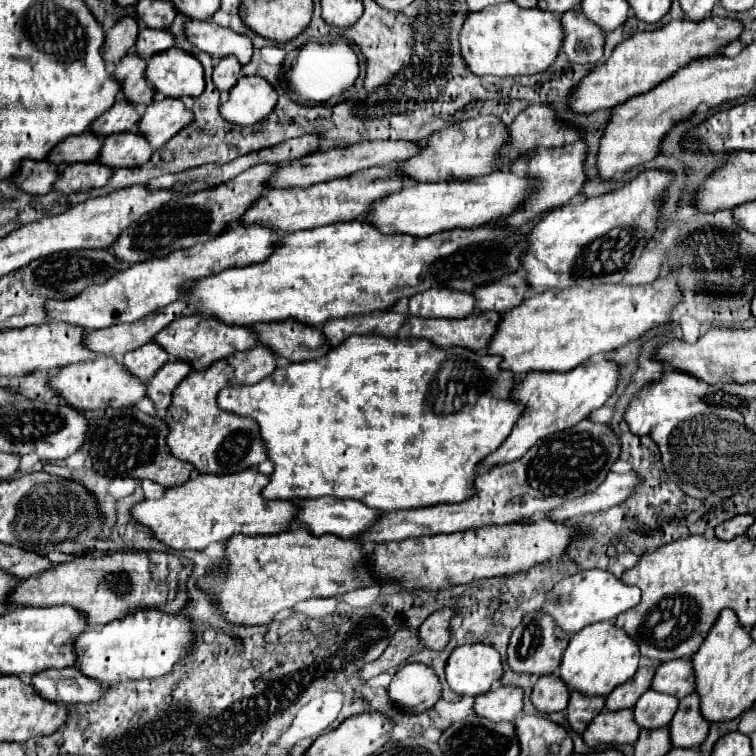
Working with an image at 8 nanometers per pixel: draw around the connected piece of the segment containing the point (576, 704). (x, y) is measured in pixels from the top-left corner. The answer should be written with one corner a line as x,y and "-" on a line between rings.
571,693
567,707
567,719
573,731
583,733
587,725
605,709
605,697
587,697
583,693

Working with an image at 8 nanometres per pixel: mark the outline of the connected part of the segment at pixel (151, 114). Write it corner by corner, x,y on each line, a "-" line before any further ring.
157,97
139,121
139,131
149,137
149,143
159,149
173,135
185,129
193,121
193,111
185,107
181,99

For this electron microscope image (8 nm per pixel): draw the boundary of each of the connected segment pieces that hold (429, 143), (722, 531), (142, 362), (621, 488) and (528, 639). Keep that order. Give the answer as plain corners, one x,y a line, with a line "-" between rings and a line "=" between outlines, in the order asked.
475,117
467,121
459,121
451,127
443,127
429,135
425,143
421,143
421,153
413,155
409,161
399,163
397,169
413,181
425,181
425,183
437,183
447,181
451,177
455,179
473,179
481,177
489,171
501,169
501,163
497,159
497,151
505,143
507,127
495,119
495,117
=
737,515
737,517
733,517
733,519
729,519
729,521
723,521
721,525
717,525
717,529
715,529
715,535
719,537
719,539
735,539
735,537
739,537
739,535
745,535
747,533
747,529
751,527
755,523
755,517
753,515
=
147,343
141,349
135,349
133,353
127,353
123,359
123,367
141,379
143,383
149,383
149,379
159,371
169,361
169,355
157,345
157,343
=
633,471
625,475
609,473
607,479
595,491
589,491
577,499
571,499
565,505
559,505
555,511
547,513
545,517
553,521
580,521
584,514
606,511
613,505
619,505
621,501
625,501
625,497
629,497
629,493
633,493
637,485
639,485
639,479
=
531,611
513,629
511,643
507,649
507,663
517,673
531,673
531,675
553,673
553,671
557,671
557,667
561,663
561,657
563,657
563,651
565,651
569,639
571,639
571,635
561,631
555,625
551,615
547,615
543,611

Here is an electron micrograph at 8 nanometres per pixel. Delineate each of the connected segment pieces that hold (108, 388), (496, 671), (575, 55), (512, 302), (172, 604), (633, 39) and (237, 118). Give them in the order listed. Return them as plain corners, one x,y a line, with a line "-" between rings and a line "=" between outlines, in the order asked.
97,357
91,361
61,367
57,373
49,375
47,385
59,397
63,397
67,405
79,411
133,407
135,401
145,397
145,385
141,385
141,381
133,381
133,377
129,377
129,373
125,373
125,369
121,369
121,363
117,363
113,357
=
471,643
457,647
445,667
449,687
459,695
483,695
501,677
503,663
495,647
=
573,9
563,13
561,17
565,25
565,41
563,53
571,63
599,63
605,47
605,33
601,27
593,25
581,9
=
519,273
503,275
501,279
481,285
473,291
477,299
477,311
497,311
505,313
507,309
517,307
527,293
527,283
=
87,551
73,561
57,563
45,569
41,575
19,581
15,591
9,593
9,601
25,607
49,607
49,605
71,605
85,615
89,625
101,625
125,617
141,609
161,609
167,613
179,613
187,605
187,579
193,565
185,557
157,551
=
711,17
703,21
677,19
663,25
661,29
635,33
623,43
619,43
603,65
595,67
573,87
573,91
569,91
567,105
577,115
589,115
593,111
609,111
625,103
629,97
653,89
653,85
665,81
665,77
681,69
681,65
687,65
697,57
709,57
717,53
727,43
737,41
739,33
741,33
741,23
727,17
=
243,75
243,77
239,77
237,85
229,91
229,101
223,103
219,111
227,121
231,121
235,125
255,125
255,123
267,119
273,113
275,105
277,105
277,91
267,79
263,79
259,75

